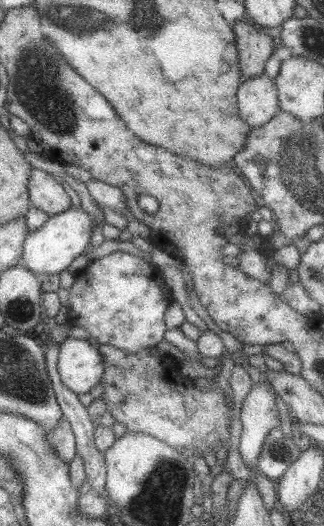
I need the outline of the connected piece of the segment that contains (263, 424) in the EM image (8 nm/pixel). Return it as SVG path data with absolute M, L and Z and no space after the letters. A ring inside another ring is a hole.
M266 380L265 383L252 383L250 391L247 393L245 400L240 408L240 422L242 431L240 434L240 443L238 444L238 451L243 462L254 472L258 466L258 454L267 434L271 428L279 428L280 420L275 408L274 391L269 389L270 383Z

